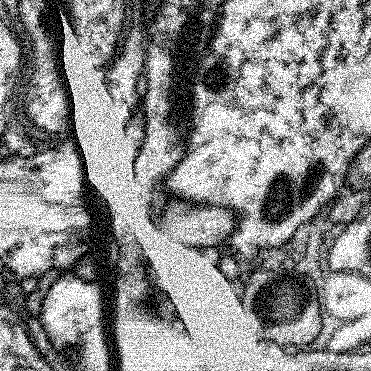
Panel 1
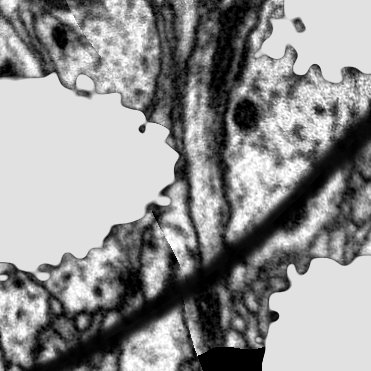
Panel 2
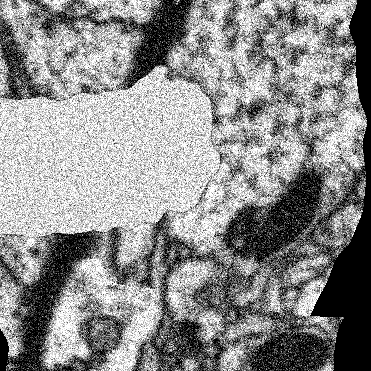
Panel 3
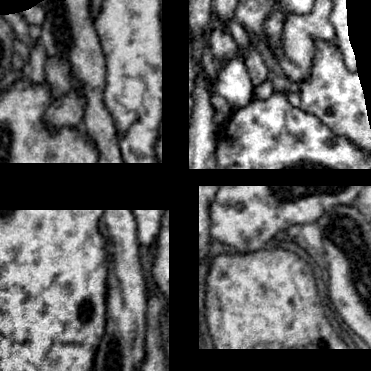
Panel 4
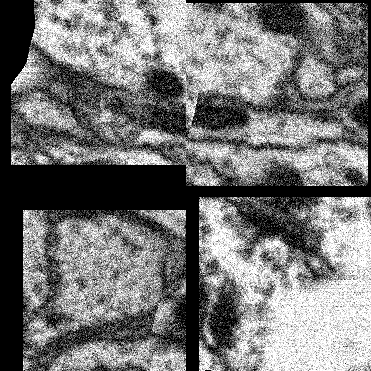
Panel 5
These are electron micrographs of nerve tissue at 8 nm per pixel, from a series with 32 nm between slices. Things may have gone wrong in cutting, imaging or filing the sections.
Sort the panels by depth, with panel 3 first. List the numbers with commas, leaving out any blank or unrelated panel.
3, 5, 1, 2, 4

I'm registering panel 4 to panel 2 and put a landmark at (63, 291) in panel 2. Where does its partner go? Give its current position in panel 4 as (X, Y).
(286, 113)

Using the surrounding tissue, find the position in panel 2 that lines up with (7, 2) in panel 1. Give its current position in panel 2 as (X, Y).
(22, 16)

